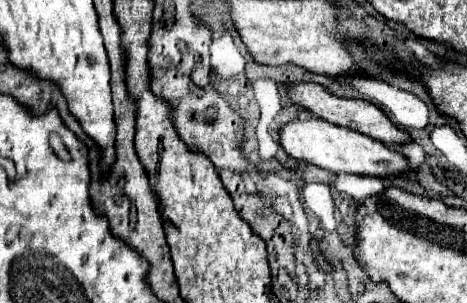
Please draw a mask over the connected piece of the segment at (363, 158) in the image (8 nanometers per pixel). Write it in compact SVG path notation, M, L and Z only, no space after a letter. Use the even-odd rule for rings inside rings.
M294 120L282 126L280 130L280 144L284 150L300 160L306 160L318 168L330 170L330 172L344 172L344 174L356 174L356 176L396 176L404 178L410 170L410 162L400 152L388 148L386 144L372 140L360 132L354 132L344 126L330 124L326 120Z

